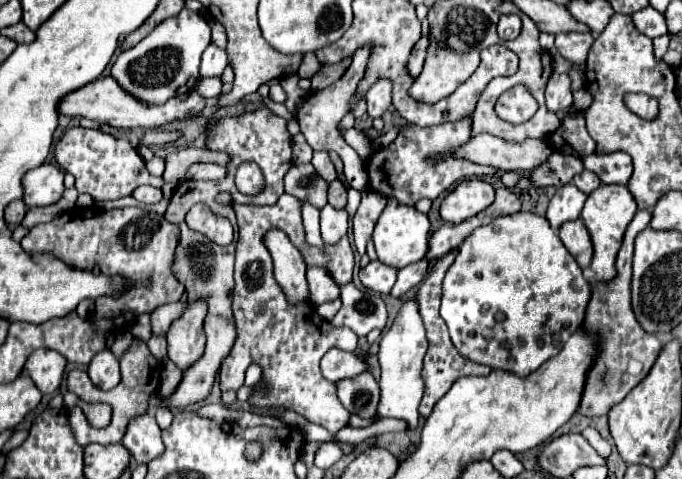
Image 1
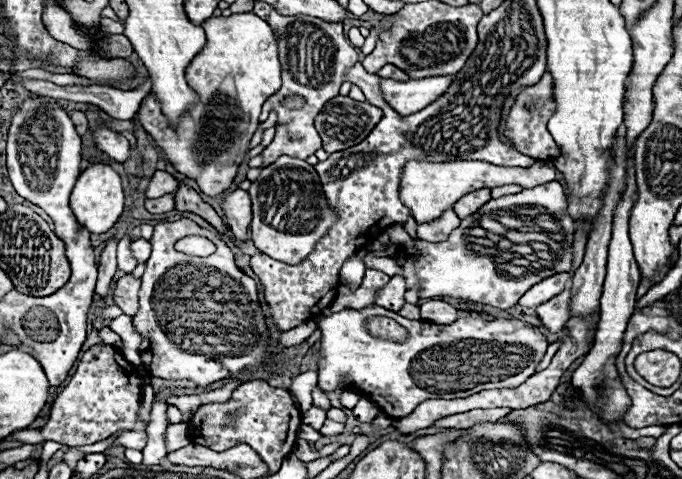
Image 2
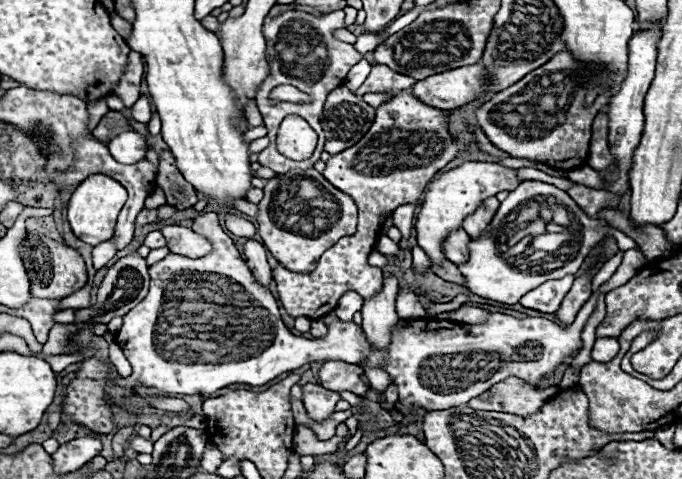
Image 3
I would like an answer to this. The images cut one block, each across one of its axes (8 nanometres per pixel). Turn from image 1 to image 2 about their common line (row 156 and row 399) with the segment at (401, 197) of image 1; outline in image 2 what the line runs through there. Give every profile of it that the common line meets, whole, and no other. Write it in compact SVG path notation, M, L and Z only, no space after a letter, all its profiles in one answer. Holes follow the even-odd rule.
M368 306L364 310L352 310L344 308L336 314L324 316L320 322L320 332L322 332L322 342L320 342L320 352L318 352L318 366L320 366L320 380L318 386L326 392L336 392L344 390L340 384L340 378L344 378L348 384L358 386L360 392L364 392L368 398L376 400L376 404L384 406L382 412L386 412L390 418L404 418L406 414L412 414L414 408L432 398L444 398L444 400L454 400L454 398L466 398L482 390L502 390L502 388L518 388L526 378L530 378L536 372L538 362L542 360L546 352L546 338L540 334L536 326L530 326L522 320L480 320L480 318L460 318L454 324L440 326L440 324L430 324L424 320L406 320L398 316L396 312L388 314L388 310L380 306ZM372 316L386 316L392 320L398 320L402 324L410 338L402 344L390 342L390 340L380 340L372 338L364 330L364 322Z

